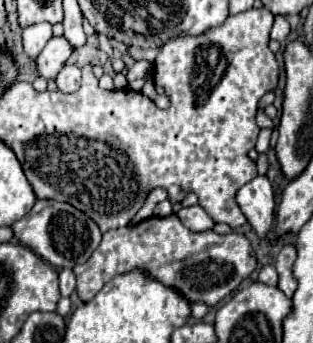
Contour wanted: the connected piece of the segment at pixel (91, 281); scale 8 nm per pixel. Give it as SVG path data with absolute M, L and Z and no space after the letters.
M176 215L150 217L134 227L118 227L104 233L102 243L90 259L74 267L76 291L82 301L90 301L110 279L136 267L146 269L164 285L178 289L192 303L204 301L212 307L256 269L256 257L250 241L240 233L194 233L186 229Z

